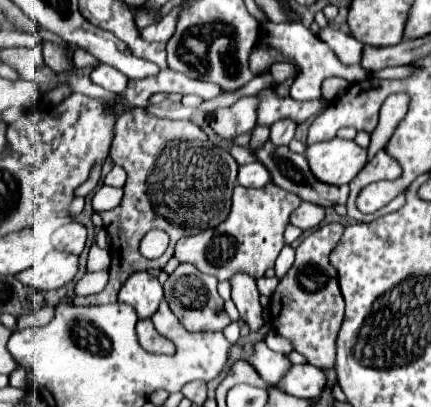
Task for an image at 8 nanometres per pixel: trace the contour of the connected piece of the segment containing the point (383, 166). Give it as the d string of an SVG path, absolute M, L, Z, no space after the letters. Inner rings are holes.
M380 150L380 152L374 156L374 160L368 162L366 168L360 170L360 172L356 174L356 178L350 182L350 196L348 196L348 202L346 202L348 216L350 216L352 220L356 220L356 222L372 222L374 218L378 218L378 216L382 216L382 214L388 214L388 212L394 212L394 210L398 210L398 208L402 208L404 202L406 202L404 194L400 194L398 198L394 198L384 210L378 210L378 212L370 214L370 216L366 216L366 214L362 214L362 212L358 212L358 210L354 208L354 206L356 206L356 196L360 194L360 190L362 190L364 186L368 186L368 184L372 184L372 182L378 182L378 180L396 180L396 178L400 178L400 174L402 174L400 164L398 164L396 160L392 160L384 150Z

